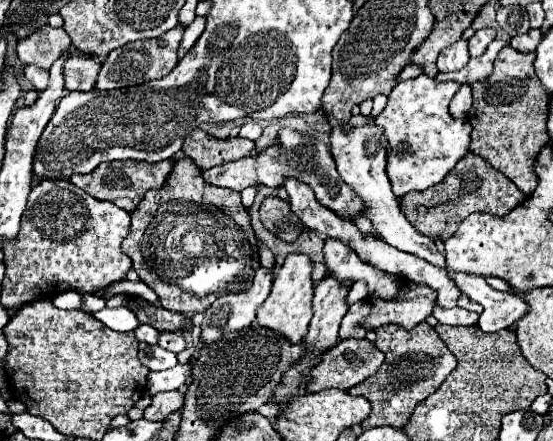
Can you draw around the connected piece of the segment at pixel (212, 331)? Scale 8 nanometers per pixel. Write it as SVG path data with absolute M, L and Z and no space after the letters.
M263 267L257 269L253 285L245 293L227 293L215 299L215 303L205 311L201 321L201 343L209 345L219 341L225 333L239 333L251 325L255 311L267 299L271 291L273 277Z

